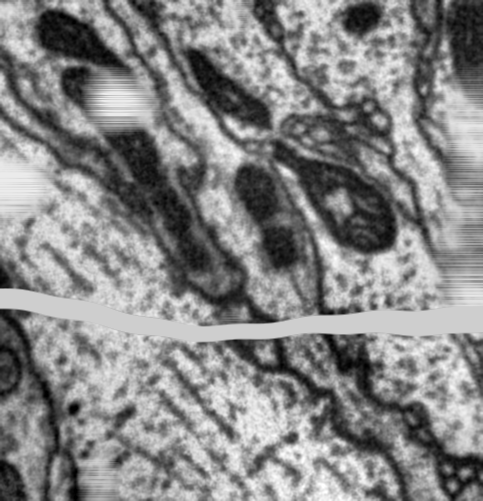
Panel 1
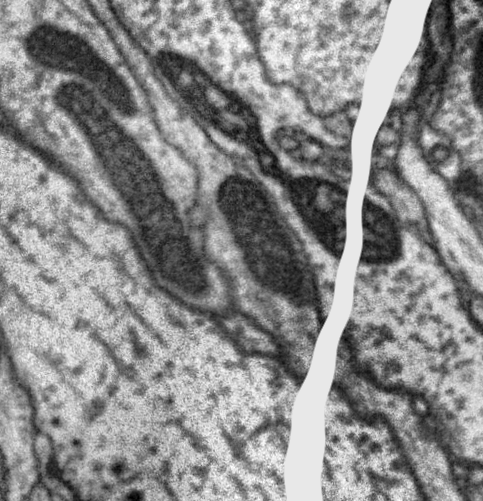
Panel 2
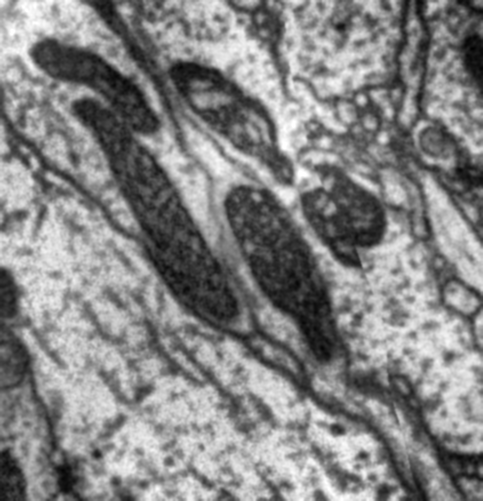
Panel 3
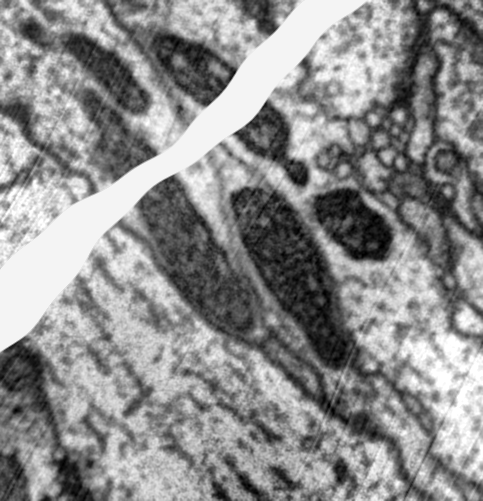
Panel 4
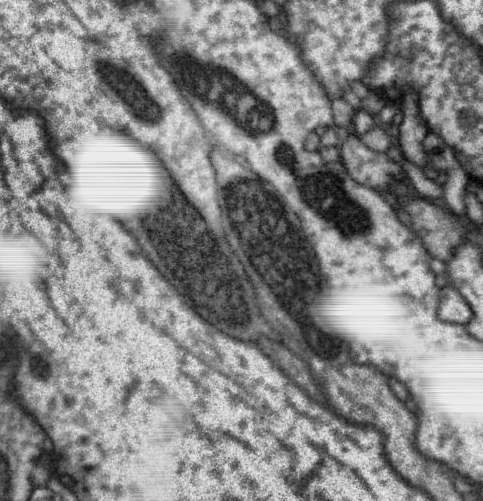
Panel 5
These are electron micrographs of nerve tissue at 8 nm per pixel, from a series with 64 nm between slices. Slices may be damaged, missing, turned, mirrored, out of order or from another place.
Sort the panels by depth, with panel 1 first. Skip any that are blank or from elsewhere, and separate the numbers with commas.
1, 2, 3, 4, 5

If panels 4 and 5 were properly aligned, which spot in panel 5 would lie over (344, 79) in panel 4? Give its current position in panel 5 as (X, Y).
(331, 66)

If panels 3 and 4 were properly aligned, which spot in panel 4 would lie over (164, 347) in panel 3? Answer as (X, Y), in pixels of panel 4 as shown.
(174, 349)

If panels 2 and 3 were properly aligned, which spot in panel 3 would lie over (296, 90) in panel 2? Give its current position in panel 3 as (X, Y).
(309, 82)

